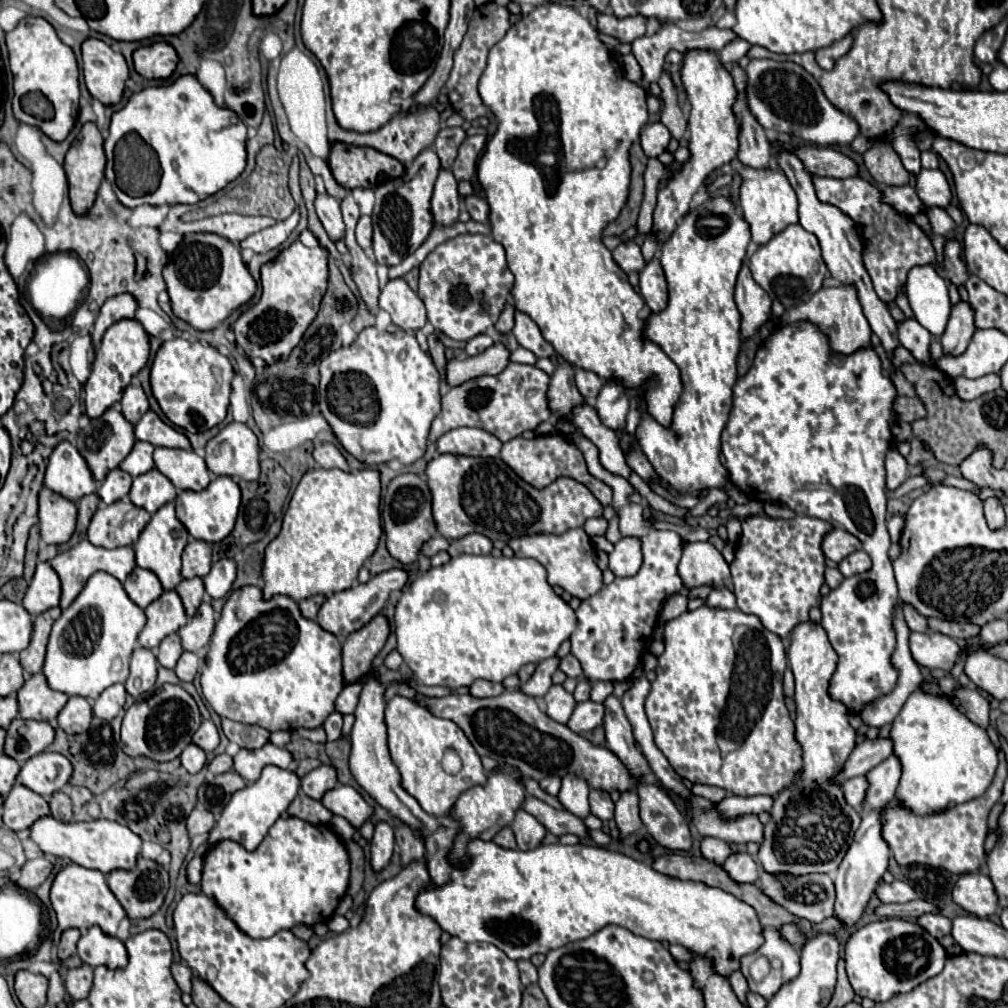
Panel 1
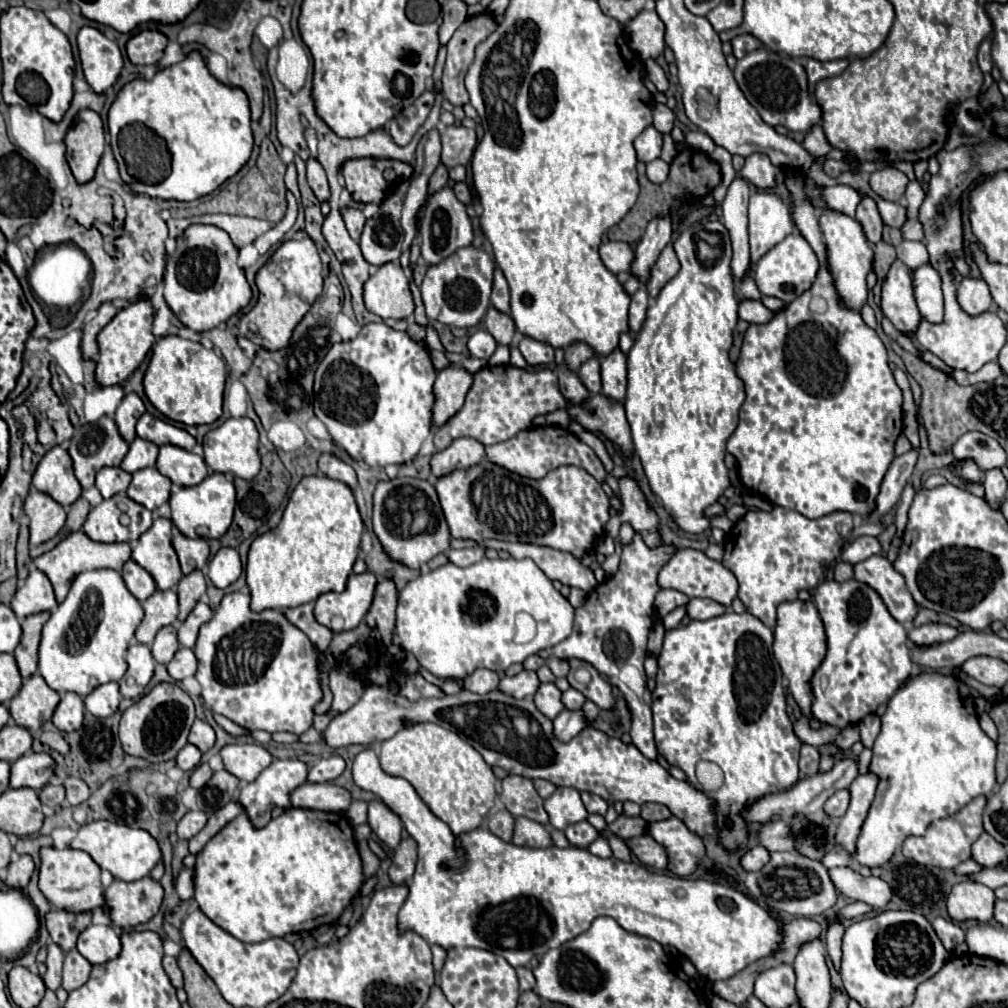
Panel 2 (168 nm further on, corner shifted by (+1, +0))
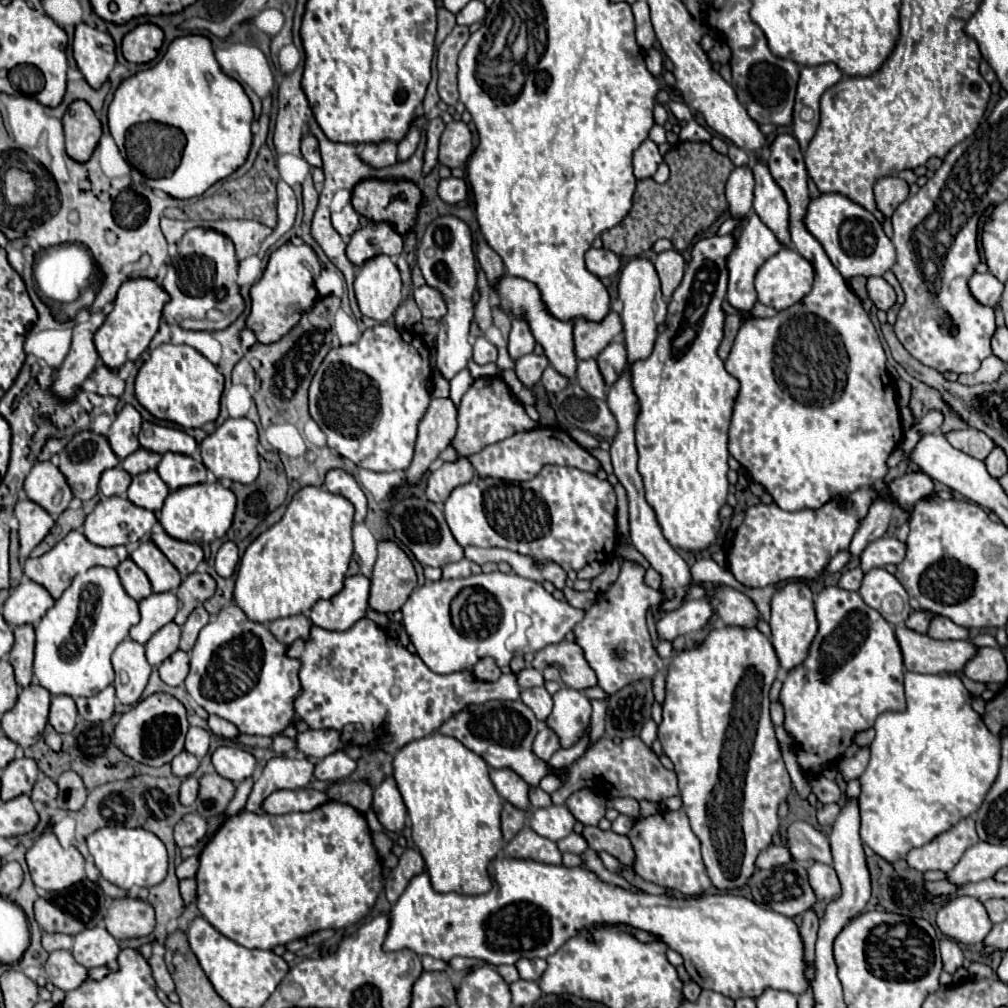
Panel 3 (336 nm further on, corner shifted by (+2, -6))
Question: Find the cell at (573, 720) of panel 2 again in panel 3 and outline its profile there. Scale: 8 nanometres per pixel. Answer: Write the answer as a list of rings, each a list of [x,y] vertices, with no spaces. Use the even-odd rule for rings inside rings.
[[[543,727],[539,731],[539,735],[535,737],[535,755],[539,755],[541,759],[551,759],[551,755],[561,749],[561,743],[559,743],[559,737],[557,733],[551,729],[551,727]]]

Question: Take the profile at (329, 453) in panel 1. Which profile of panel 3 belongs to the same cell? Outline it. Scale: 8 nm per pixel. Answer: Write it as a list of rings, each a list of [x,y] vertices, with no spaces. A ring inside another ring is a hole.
[[[331,469],[331,471],[327,471],[325,487],[331,493],[343,495],[343,497],[347,497],[353,503],[353,507],[355,507],[355,523],[359,523],[359,521],[365,519],[367,499],[365,499],[365,493],[361,491],[359,483],[353,479],[351,473],[347,473],[343,469]]]

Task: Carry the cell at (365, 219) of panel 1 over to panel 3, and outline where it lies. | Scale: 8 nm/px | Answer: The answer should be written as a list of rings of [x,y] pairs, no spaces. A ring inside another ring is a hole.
[[[345,205],[339,213],[331,213],[331,221],[333,221],[333,227],[335,231],[347,241],[357,229],[359,229],[359,215],[357,211],[353,209],[353,205]]]

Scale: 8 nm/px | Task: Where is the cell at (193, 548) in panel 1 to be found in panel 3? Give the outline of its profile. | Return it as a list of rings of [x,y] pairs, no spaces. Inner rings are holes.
[[[165,531],[151,533],[153,543],[165,553],[165,557],[179,569],[185,579],[189,573],[197,571],[197,565],[203,561],[203,549],[197,543],[185,543],[169,537]]]

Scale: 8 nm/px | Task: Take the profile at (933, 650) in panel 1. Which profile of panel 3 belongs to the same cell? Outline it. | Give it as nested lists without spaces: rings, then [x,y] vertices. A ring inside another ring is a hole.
[[[941,615],[933,617],[929,631],[927,631],[931,639],[967,639],[967,633],[969,631],[965,627],[959,627],[951,619],[941,617]]]

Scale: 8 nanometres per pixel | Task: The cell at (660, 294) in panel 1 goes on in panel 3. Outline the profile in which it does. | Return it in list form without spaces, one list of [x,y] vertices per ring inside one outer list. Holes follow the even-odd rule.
[[[663,251],[659,253],[657,261],[655,261],[655,269],[657,275],[661,279],[661,291],[663,291],[663,299],[669,301],[673,291],[679,287],[681,279],[683,279],[683,271],[685,271],[685,259],[677,253],[677,251]]]

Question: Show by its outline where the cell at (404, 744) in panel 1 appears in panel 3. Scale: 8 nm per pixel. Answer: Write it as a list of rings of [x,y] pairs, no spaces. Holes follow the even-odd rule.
[[[431,733],[427,737],[415,739],[391,755],[393,755],[393,779],[413,823],[413,841],[425,859],[425,867],[429,871],[433,889],[441,893],[455,891],[463,895],[487,893],[491,889],[487,865],[491,859],[495,859],[503,845],[499,829],[503,801],[491,783],[487,763],[479,755],[463,747],[463,743],[459,743],[457,739],[451,739],[441,733]]]

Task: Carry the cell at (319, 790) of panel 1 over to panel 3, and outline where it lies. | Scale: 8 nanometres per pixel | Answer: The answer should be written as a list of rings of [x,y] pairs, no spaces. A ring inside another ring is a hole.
[[[337,751],[315,765],[315,779],[319,781],[341,781],[349,777],[355,769],[355,761],[343,751]]]

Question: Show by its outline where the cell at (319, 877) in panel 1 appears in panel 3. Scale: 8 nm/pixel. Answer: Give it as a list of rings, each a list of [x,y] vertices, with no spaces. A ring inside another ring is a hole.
[[[331,801],[331,803],[327,803],[327,807],[323,807],[323,811],[311,811],[311,815],[307,815],[307,813],[255,815],[255,813],[243,811],[239,815],[231,817],[229,821],[225,821],[219,827],[219,831],[213,835],[213,839],[201,851],[199,871],[197,871],[195,881],[197,881],[197,899],[195,899],[197,909],[221,935],[229,937],[231,941],[235,941],[247,949],[273,949],[277,945],[287,945],[293,939],[305,939],[315,931],[341,929],[341,927],[349,927],[349,925],[357,923],[359,919],[363,919],[369,913],[369,909],[375,905],[375,899],[381,891],[381,863],[379,863],[377,851],[373,847],[365,815],[361,815],[359,811],[355,811],[353,807],[349,807],[345,803]]]

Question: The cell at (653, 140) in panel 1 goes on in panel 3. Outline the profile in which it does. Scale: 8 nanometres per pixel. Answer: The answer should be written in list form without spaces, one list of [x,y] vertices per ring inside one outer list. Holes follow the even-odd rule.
[[[647,139],[641,143],[641,147],[633,153],[633,169],[635,169],[635,177],[637,179],[645,179],[645,177],[653,177],[653,173],[657,171],[659,163],[663,161],[663,157],[659,155],[657,145]]]

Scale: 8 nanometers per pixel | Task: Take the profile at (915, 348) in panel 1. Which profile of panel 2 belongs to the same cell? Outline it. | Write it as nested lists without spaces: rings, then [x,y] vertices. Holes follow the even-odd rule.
[[[896,259],[880,287],[880,307],[884,315],[894,323],[898,331],[916,331],[920,323],[920,311],[916,309],[916,299],[912,297],[910,269],[900,259]]]

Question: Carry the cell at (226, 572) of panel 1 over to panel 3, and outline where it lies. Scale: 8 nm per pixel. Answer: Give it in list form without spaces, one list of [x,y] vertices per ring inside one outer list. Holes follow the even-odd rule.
[[[227,541],[221,545],[221,549],[215,555],[215,571],[219,577],[231,577],[237,569],[239,563],[239,553],[237,553],[237,545]]]

